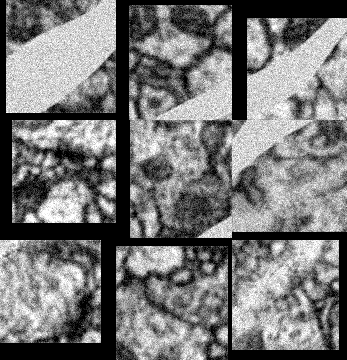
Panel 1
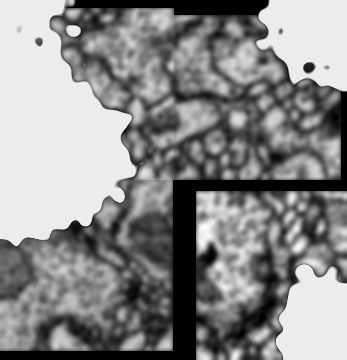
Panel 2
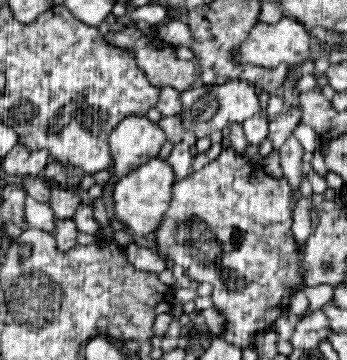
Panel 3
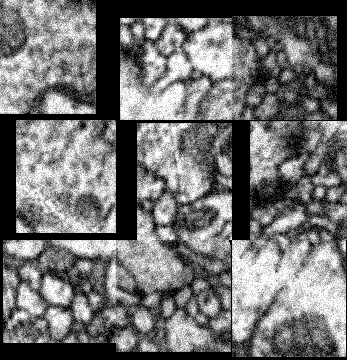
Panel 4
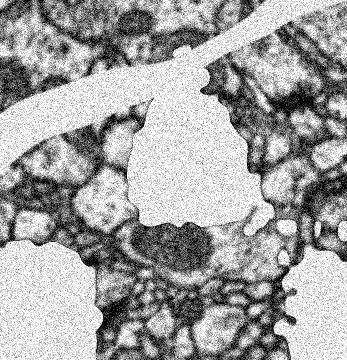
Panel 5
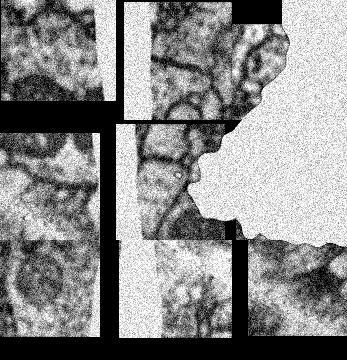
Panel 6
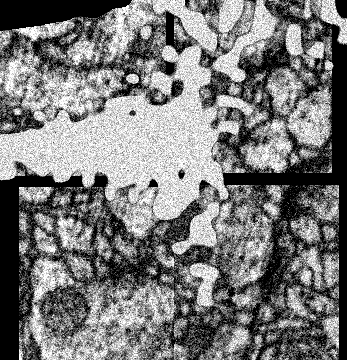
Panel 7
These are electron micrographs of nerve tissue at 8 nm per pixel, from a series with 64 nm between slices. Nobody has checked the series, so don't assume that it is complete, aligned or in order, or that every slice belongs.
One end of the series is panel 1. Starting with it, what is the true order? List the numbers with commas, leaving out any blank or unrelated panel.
1, 5, 7, 6, 4, 2, 3

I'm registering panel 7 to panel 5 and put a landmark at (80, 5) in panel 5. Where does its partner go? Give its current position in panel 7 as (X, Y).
(77, 39)

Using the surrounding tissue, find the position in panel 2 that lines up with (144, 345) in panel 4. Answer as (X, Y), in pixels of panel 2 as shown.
(233, 142)

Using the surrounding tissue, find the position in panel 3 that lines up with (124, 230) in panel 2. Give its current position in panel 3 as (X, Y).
(156, 228)

